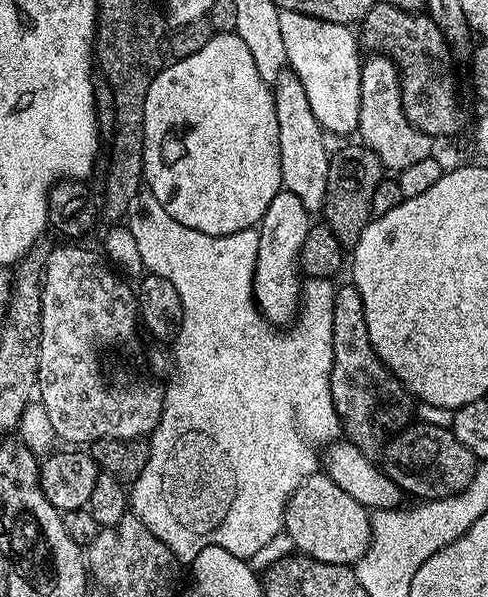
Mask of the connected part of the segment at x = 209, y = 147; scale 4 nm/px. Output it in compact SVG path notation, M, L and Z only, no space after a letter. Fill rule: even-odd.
M218 33L209 40L207 47L202 47L200 51L195 51L195 55L187 55L186 57L174 60L172 63L174 65L167 66L168 64L166 64L158 72L156 79L151 83L151 87L147 91L147 99L145 100L145 114L143 115L143 163L145 164L145 171L143 181L147 186L148 192L152 193L155 199L159 199L163 211L167 211L167 215L171 215L171 219L175 219L179 223L183 223L183 227L194 229L203 235L226 237L227 235L243 233L260 226L267 207L271 207L271 199L275 199L275 195L282 192L283 189L281 184L281 167L279 165L279 119L275 119L275 103L273 102L273 90L270 82L265 81L263 75L259 75L259 70L255 67L255 59L251 59L251 51L247 51L247 43L243 43L243 39L239 39L236 33Z

